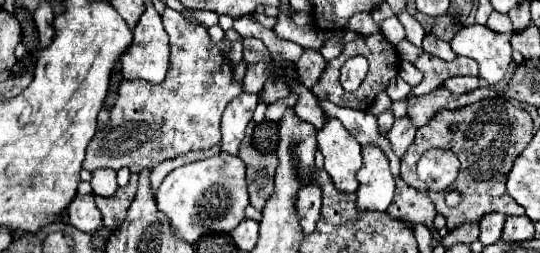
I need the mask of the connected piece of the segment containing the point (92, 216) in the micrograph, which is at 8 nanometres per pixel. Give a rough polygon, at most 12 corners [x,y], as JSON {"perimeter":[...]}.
{"perimeter":[[94,194],[76,196],[68,222],[82,232],[96,232],[102,214]]}

